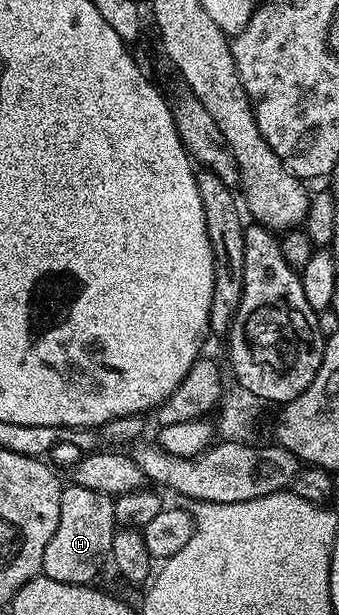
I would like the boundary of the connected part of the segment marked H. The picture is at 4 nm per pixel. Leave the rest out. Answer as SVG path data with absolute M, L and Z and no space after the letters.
M75 485L65 486L60 493L58 529L54 529L54 537L50 537L46 553L42 553L42 574L63 583L91 584L104 563L106 567L109 562L112 538L117 529L113 496L94 493L94 489L82 489Z

